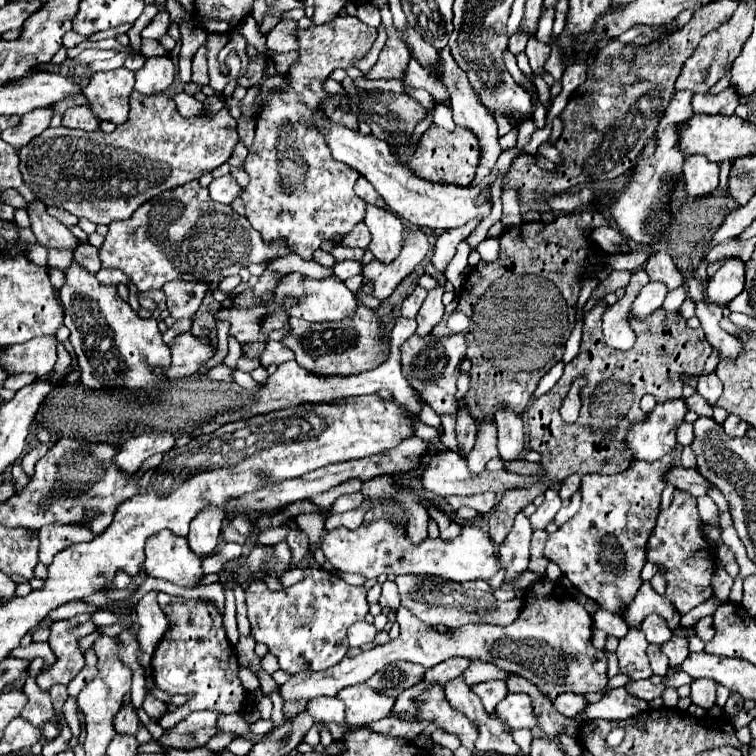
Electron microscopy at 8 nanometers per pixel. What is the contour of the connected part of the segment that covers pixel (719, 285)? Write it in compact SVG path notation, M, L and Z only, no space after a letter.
M729 258L717 274L707 282L707 300L719 306L727 306L737 294L741 294L745 284L745 272L743 262Z

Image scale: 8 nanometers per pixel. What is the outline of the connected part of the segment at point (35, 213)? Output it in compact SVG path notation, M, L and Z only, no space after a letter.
M41 200L29 204L29 218L31 218L31 230L41 246L71 252L79 246L79 240L69 232L69 228L47 214L47 208Z

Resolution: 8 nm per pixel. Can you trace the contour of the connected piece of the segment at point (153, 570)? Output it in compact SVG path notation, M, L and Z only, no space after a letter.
M167 530L147 540L145 554L145 572L153 578L193 588L203 576L201 560L191 552L187 540Z

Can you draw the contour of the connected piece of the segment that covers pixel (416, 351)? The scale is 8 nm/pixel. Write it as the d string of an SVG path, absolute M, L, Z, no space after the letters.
M413 334L403 342L401 346L401 358L403 358L403 374L411 388L417 390L417 394L423 398L425 404L429 404L439 416L441 414L451 414L455 418L455 412L459 412L457 406L457 388L455 380L459 374L459 364L465 360L465 336L463 334L453 334L449 338L435 338L433 334L419 338Z

